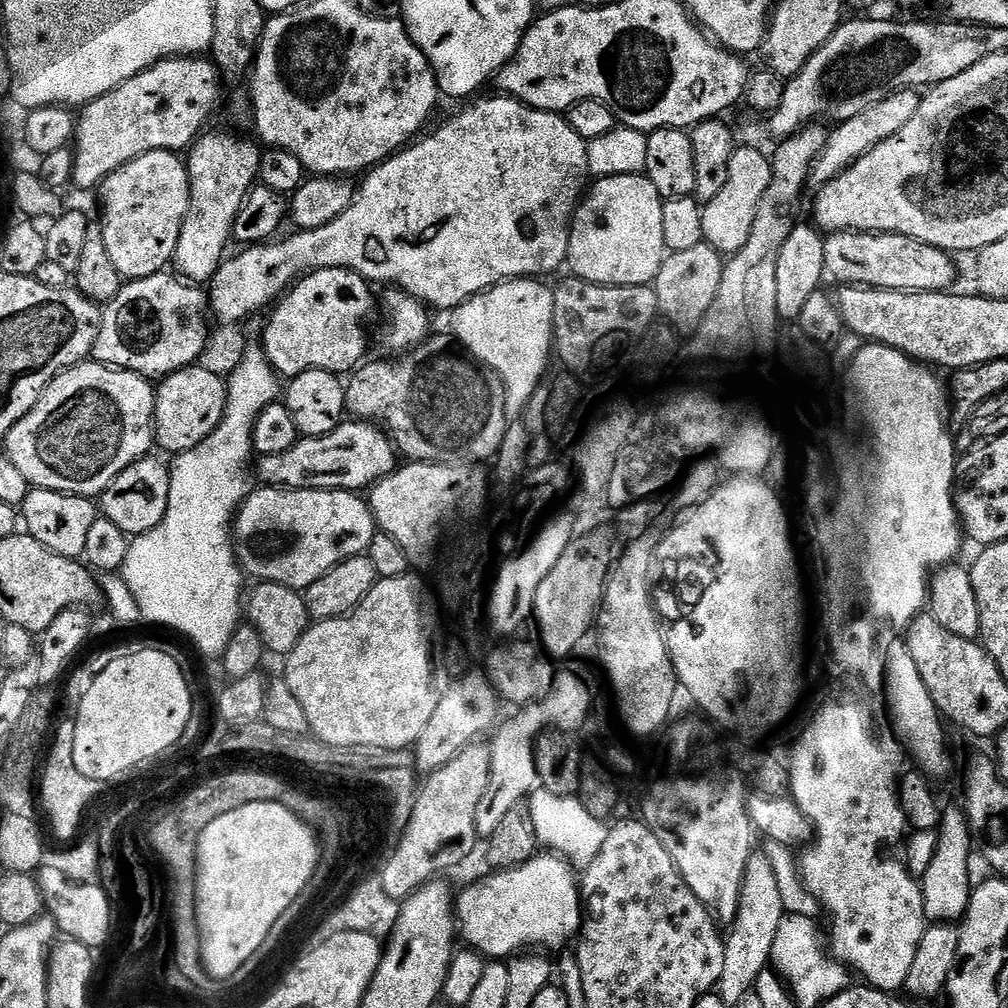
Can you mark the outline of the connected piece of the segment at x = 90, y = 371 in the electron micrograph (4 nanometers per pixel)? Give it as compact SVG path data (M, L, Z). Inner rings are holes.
M81 362L67 368L44 388L35 406L3 437L3 455L18 466L32 488L68 492L72 496L99 497L101 492L135 460L149 455L154 448L152 410L156 401L153 381L124 368Z

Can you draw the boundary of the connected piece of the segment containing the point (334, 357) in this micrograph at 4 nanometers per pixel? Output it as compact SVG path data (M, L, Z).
M319 268L316 272L299 277L267 313L268 321L264 324L264 357L270 362L277 377L291 378L306 370L347 374L357 367L365 359L364 350L368 344L368 336L360 325L360 319L374 308L372 288L373 285L352 268Z

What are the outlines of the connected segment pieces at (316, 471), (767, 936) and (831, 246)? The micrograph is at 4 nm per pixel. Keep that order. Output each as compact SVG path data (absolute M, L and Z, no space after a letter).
M348 418L330 430L330 434L321 436L306 436L297 439L296 445L290 450L260 456L255 461L254 472L260 475L259 483L273 488L339 488L345 492L359 493L371 489L377 480L381 479L397 467L397 449L394 447L389 433L375 423L359 418Z
M753 851L750 862L746 862L738 914L730 925L732 933L727 933L726 936L726 963L722 965L722 978L718 985L722 1002L733 1006L755 989L756 979L769 967L774 950L774 937L778 935L778 926L785 914L782 898L778 894L778 882L774 878L774 866L770 866L763 851Z
M833 232L824 236L824 253L826 254L826 262L824 263L824 271L829 277L832 276L836 280L840 280L845 284L859 284L866 288L885 288L886 290L906 290L907 292L942 292L953 287L952 279L956 276L956 268L952 265L953 257L949 253L943 252L940 248L930 246L926 242L918 242L909 236L903 236L897 232Z

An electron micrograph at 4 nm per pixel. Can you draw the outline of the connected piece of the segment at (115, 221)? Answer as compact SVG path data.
M147 152L138 158L134 158L130 162L126 162L118 170L114 170L104 183L98 189L100 200L100 228L98 234L102 238L102 242L106 246L106 254L110 254L110 262L114 262L114 270L118 270L118 274L125 280L141 280L147 276L153 276L159 272L165 271L172 264L172 255L178 244L178 234L182 230L182 222L186 218L186 210L190 202L190 186L188 185L188 166L187 163L175 152Z

